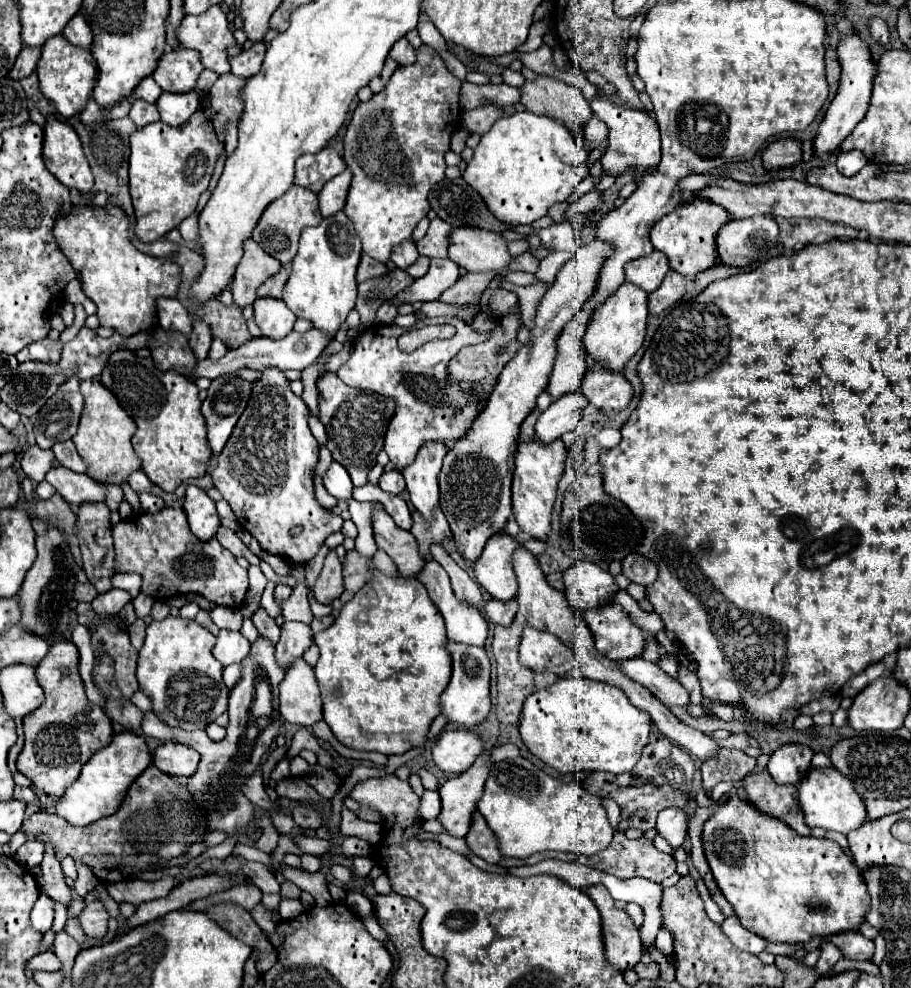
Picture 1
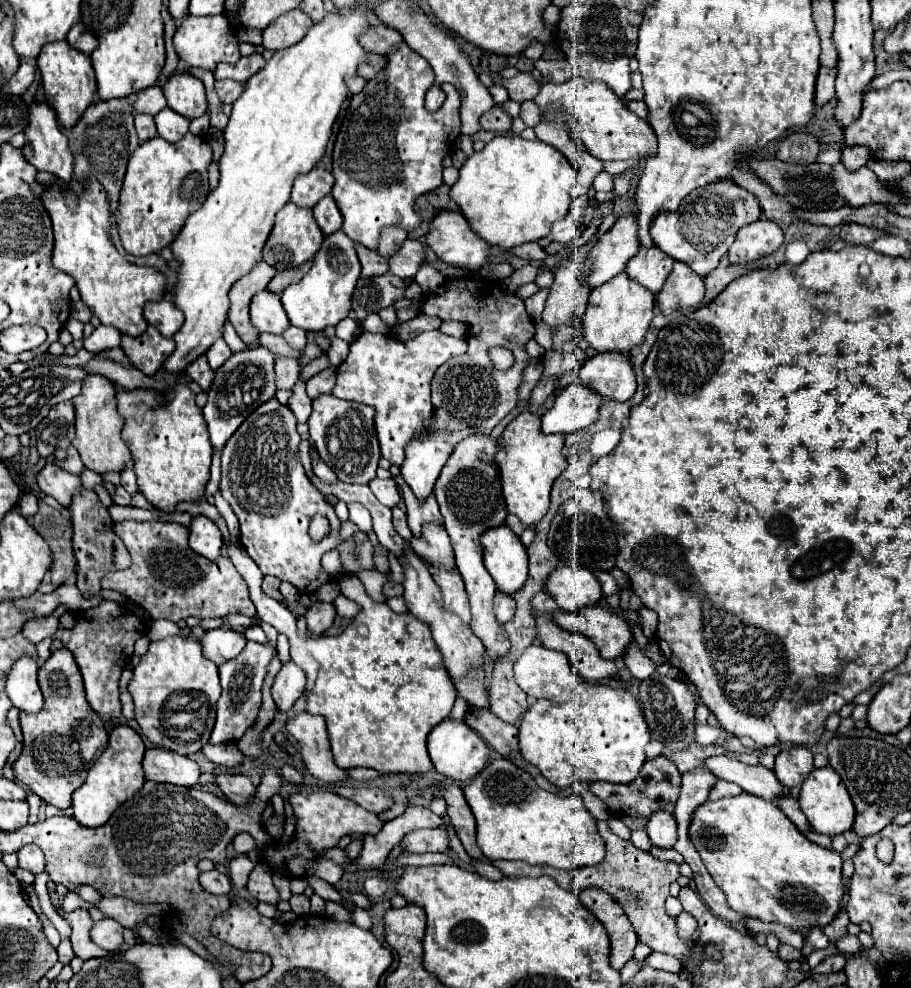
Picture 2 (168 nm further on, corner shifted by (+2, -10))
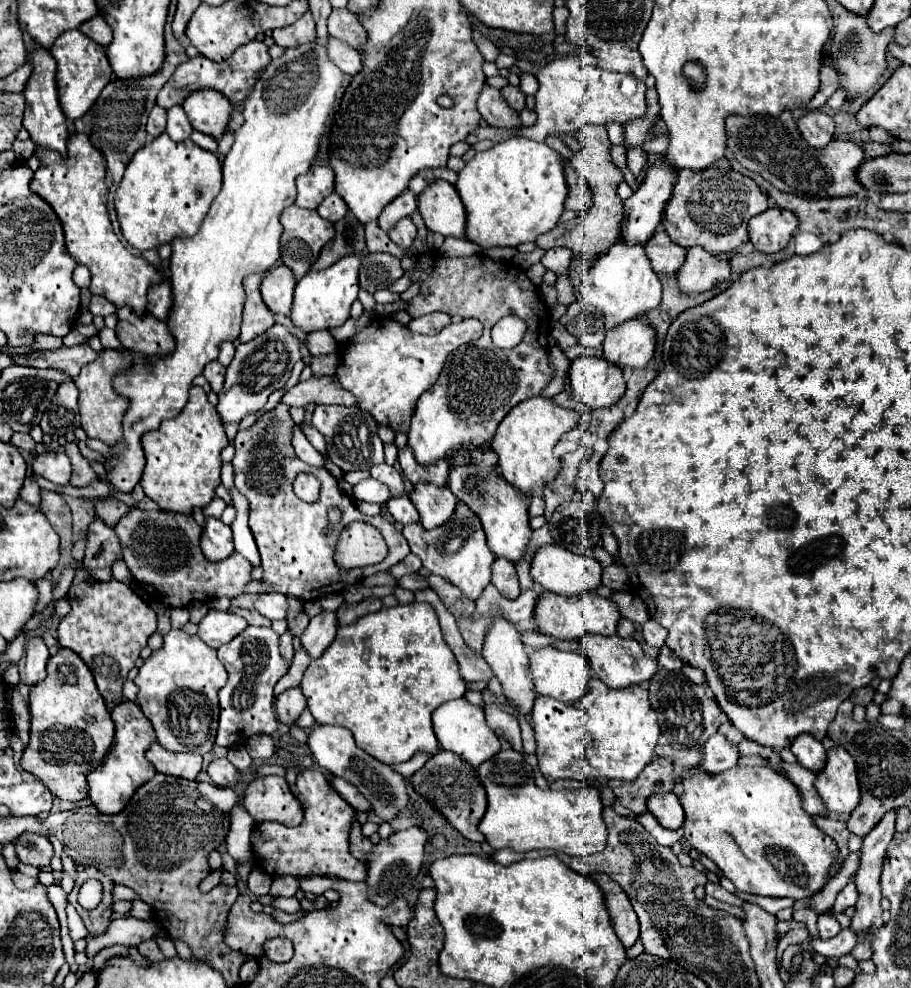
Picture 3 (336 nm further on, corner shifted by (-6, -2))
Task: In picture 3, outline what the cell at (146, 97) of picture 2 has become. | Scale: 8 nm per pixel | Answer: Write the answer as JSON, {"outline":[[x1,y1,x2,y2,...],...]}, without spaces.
{"outline":[[252,41,244,47,238,47,234,51,234,55,222,63,210,61,206,57,196,57,196,59,188,59,186,63,182,63,176,71,174,77,170,77,166,81,166,85,160,89,156,103,164,109,170,109,172,105,180,105,184,101,184,95,188,95,190,91,194,91,196,87,212,87,218,89,220,93,224,93,232,103,242,103,248,97,248,91,252,91,254,83,258,81,256,71,266,69,266,65,270,63,270,55,268,55,268,47,260,41]]}

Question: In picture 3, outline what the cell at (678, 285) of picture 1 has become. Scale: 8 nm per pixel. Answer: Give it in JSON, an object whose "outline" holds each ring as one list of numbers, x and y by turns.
{"outline":[[690,247,684,265,676,273,676,279,682,293,696,295,728,281,730,267,728,261,708,255,702,247]]}

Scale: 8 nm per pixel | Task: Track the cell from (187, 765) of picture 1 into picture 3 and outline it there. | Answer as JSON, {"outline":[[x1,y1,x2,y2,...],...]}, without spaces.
{"outline":[[154,743,146,751,148,761,154,765,156,771,182,777,182,779,196,779,202,769,202,755,198,753,172,753,164,749,160,743]]}

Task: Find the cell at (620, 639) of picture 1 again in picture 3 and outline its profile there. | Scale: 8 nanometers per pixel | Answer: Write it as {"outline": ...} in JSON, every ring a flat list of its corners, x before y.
{"outline":[[544,591,536,605,534,617,536,625,540,627,540,633,548,633,554,639,580,639,586,633,616,635,618,621,622,619,618,605,612,599,598,595,596,591,588,591,588,595,576,595,576,597,560,597]]}

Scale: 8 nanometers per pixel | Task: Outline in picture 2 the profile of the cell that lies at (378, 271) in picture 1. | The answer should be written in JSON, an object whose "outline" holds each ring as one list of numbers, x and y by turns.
{"outline":[[356,245,356,253,358,253,358,259,362,263,364,277,374,277,374,275,388,271,388,259,378,255,378,251,368,251,368,249]]}

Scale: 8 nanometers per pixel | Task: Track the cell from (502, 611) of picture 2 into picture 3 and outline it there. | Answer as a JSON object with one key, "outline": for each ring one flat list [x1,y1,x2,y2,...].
{"outline":[[496,559,492,565,492,585,500,591,506,599,516,599,520,595,518,575,512,563,508,559]]}

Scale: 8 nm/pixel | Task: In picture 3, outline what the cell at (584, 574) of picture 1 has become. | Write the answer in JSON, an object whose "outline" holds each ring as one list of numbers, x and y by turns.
{"outline":[[556,545,542,547,536,551,536,559,532,561,532,579,538,583,544,591,574,597,586,591,596,591,602,585,602,565,586,555,572,553,568,549,560,549]]}

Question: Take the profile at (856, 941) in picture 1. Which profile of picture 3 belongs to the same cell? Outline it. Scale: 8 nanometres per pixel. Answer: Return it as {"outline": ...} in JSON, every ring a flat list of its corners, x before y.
{"outline":[[848,883,840,893,838,893,838,899,834,903,834,913,844,913,848,907,852,907,854,903,858,901,858,895,856,895,856,885,854,883]]}

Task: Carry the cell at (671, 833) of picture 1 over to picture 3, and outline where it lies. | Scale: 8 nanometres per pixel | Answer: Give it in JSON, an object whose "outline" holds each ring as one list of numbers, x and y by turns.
{"outline":[[674,793,652,795,652,799,648,799,648,811,656,817,656,821,664,829,676,831,684,823,684,811,682,811,682,805]]}

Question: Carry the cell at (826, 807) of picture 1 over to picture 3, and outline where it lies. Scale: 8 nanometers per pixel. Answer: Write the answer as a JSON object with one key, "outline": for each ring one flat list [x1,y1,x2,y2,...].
{"outline":[[832,747,824,769,816,775,814,787,832,815,848,817,860,803,854,759,842,747]]}

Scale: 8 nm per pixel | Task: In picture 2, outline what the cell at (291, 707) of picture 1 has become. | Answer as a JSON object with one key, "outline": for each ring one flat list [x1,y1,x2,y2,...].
{"outline":[[302,711,294,719,290,719,286,727,290,735,294,735,300,743,302,761,312,777,324,783,338,783,348,779,346,769,340,769,334,763,326,721,320,715,308,715,306,711]]}

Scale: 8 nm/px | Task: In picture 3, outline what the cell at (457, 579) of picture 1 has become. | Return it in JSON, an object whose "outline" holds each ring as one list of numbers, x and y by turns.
{"outline":[[414,487,410,495,414,507,420,513,420,525,426,531,432,531,444,523,448,523,456,511,458,499,446,487,444,491,436,491,436,487]]}

